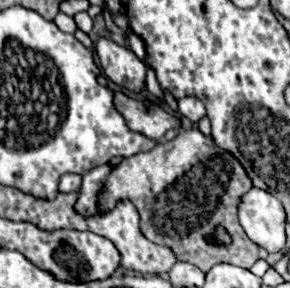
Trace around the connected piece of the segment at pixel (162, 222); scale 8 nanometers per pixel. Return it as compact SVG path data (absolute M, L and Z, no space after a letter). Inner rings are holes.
M197 128L191 130L181 130L173 140L169 142L159 142L155 144L153 150L149 152L139 152L137 156L125 158L123 164L117 164L109 176L109 180L105 182L101 194L99 194L99 212L109 212L115 208L117 202L121 200L131 200L139 212L139 230L141 234L161 246L167 246L175 252L175 256L183 262L191 262L197 268L201 268L203 272L209 272L209 268L213 268L219 262L227 262L233 266L241 266L241 268L251 268L257 260L259 260L259 246L253 244L241 224L237 222L237 204L239 198L251 188L251 180L245 174L245 170L241 168L241 164L237 164L237 160L233 156L229 156L229 152L217 148L217 144L203 136ZM213 226L225 226L227 232L233 238L231 246L219 246L219 244L209 244L205 240L205 236L211 234Z

